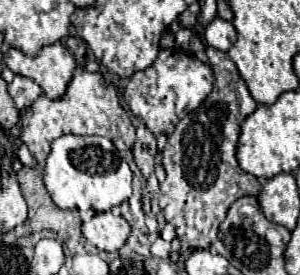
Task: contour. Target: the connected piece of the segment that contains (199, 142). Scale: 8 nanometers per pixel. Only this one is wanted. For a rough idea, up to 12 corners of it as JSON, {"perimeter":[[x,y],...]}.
{"perimeter":[[224,51],[168,135],[158,201],[182,257],[210,249],[262,183],[236,159],[258,105]]}

